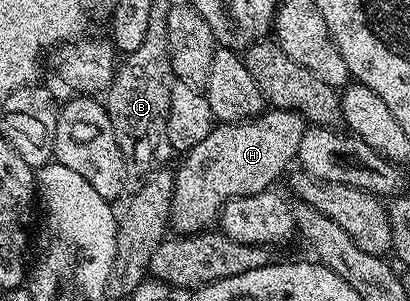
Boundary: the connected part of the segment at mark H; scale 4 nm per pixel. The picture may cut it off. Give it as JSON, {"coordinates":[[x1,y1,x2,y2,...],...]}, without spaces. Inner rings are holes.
{"coordinates":[[278,109,264,110,256,119,246,119,244,123,216,125,209,137,201,141,201,145,193,145,193,149,182,156,183,164,175,171,175,195,171,198,170,222,174,234,198,235,200,231,214,228,219,222,223,206,233,197,245,197,274,188,275,179,282,180,288,168,298,160,301,137,307,129,308,124,299,112]]}

